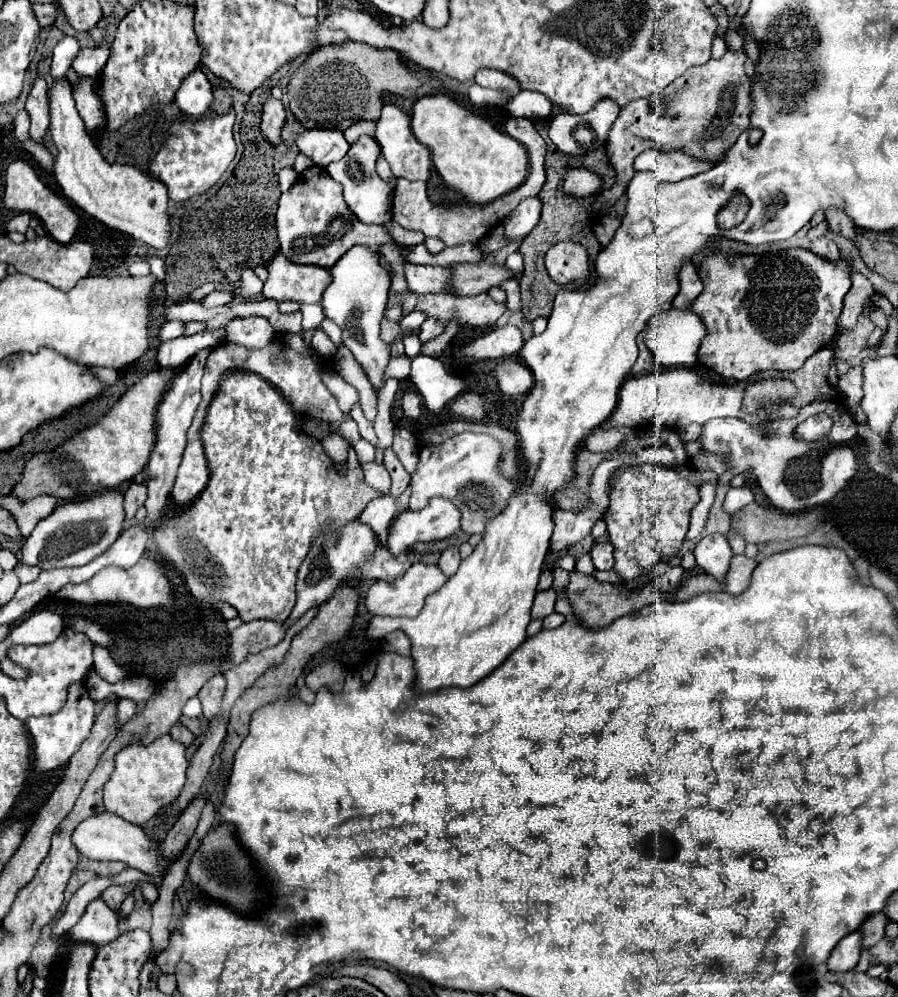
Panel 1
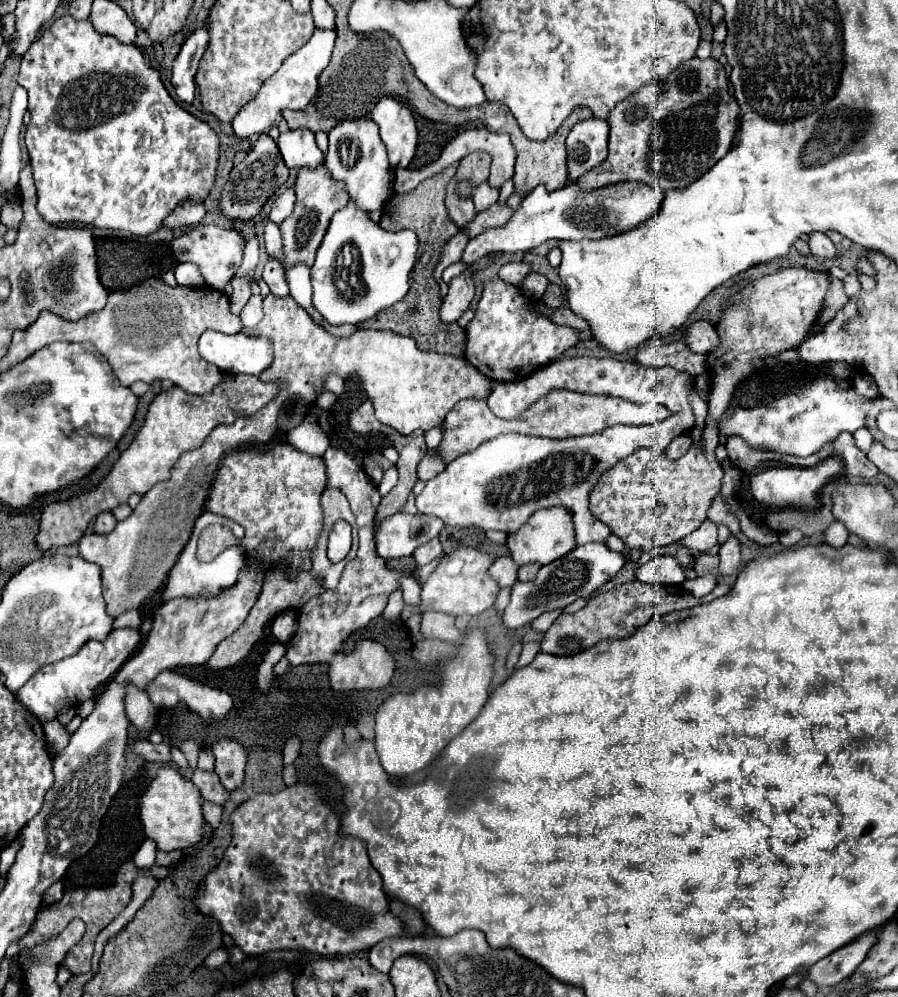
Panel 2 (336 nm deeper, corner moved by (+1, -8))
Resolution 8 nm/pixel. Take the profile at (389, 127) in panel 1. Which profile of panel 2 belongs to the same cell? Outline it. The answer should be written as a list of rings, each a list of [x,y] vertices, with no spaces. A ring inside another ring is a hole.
[[[386,96],[372,110],[372,120],[380,128],[382,142],[388,148],[388,160],[392,168],[408,168],[416,154],[416,120],[406,104]]]

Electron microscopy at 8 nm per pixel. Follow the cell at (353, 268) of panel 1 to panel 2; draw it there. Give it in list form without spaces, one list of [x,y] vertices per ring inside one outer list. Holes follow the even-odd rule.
[[[350,202],[344,210],[332,216],[332,224],[328,226],[328,232],[318,248],[316,262],[310,270],[310,280],[314,286],[314,300],[312,300],[314,308],[332,326],[358,324],[376,316],[376,312],[402,300],[402,296],[408,292],[408,276],[416,260],[416,250],[418,250],[418,240],[412,230],[386,232],[368,218],[368,212],[358,210]]]

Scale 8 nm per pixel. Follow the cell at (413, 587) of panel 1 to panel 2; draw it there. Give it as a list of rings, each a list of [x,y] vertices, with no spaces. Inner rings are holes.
[[[458,548],[452,554],[442,556],[438,568],[422,586],[418,612],[444,612],[450,616],[476,616],[490,608],[496,600],[500,586],[488,576],[488,566],[494,562],[486,552],[474,548]]]

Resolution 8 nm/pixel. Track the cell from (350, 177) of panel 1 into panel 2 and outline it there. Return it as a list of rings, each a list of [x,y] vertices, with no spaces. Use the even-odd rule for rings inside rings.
[[[368,118],[354,120],[354,122],[340,122],[328,134],[328,138],[330,138],[330,148],[324,166],[330,172],[330,176],[336,182],[344,184],[344,190],[348,192],[348,200],[354,202],[358,208],[364,208],[366,212],[382,210],[384,204],[392,198],[394,190],[390,188],[392,182],[390,164],[376,124]]]

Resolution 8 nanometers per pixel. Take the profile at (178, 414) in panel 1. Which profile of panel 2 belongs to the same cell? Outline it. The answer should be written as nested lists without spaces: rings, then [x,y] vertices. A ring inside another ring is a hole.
[[[252,274],[248,278],[244,278],[244,280],[238,280],[238,278],[232,280],[232,286],[234,286],[234,294],[230,296],[230,312],[232,314],[240,314],[240,310],[248,302],[248,298],[250,298],[250,282],[252,280],[254,280]]]

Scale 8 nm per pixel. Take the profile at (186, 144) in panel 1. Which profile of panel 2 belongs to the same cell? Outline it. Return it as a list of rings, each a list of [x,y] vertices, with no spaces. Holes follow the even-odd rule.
[[[72,16],[58,18],[38,42],[30,46],[30,50],[24,54],[20,62],[20,76],[18,84],[28,90],[28,110],[32,114],[30,124],[26,128],[26,148],[34,170],[36,180],[36,192],[38,192],[38,212],[40,216],[50,224],[92,224],[98,228],[112,228],[112,230],[126,230],[138,236],[150,236],[152,232],[160,230],[166,216],[170,216],[176,206],[180,206],[184,200],[196,200],[204,202],[216,182],[216,168],[220,158],[220,138],[218,134],[202,120],[194,118],[186,110],[182,110],[168,94],[160,80],[160,72],[150,68],[144,62],[142,52],[134,44],[122,44],[112,36],[98,34],[88,20],[74,20]]]

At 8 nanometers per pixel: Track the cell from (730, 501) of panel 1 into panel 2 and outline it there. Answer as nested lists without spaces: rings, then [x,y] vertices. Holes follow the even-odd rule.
[[[734,534],[728,536],[728,540],[720,546],[720,574],[730,576],[736,574],[740,568],[740,542]]]

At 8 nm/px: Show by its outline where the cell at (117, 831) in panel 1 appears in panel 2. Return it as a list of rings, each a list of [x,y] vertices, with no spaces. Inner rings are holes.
[[[294,784],[294,786],[284,788],[278,794],[256,794],[252,798],[248,798],[232,814],[232,842],[226,848],[222,862],[204,876],[204,884],[200,884],[200,896],[196,896],[196,900],[194,900],[196,908],[200,908],[200,912],[204,912],[204,916],[216,918],[218,924],[222,926],[222,930],[232,936],[234,944],[244,954],[250,954],[250,956],[258,956],[258,954],[272,952],[272,950],[300,950],[300,952],[312,952],[312,954],[320,954],[320,956],[354,954],[360,950],[368,950],[386,938],[400,936],[402,922],[390,914],[388,898],[382,892],[382,878],[370,864],[370,858],[366,854],[366,844],[356,838],[340,836],[338,828],[340,828],[340,818],[326,806],[326,802],[316,794],[316,790],[312,786]]]

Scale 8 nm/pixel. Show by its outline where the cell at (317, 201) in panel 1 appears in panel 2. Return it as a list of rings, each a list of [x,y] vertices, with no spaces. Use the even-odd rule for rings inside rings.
[[[318,166],[314,170],[300,168],[298,178],[296,178],[296,194],[298,194],[298,200],[296,200],[294,212],[280,224],[282,254],[278,260],[282,264],[308,264],[308,266],[312,266],[316,250],[322,244],[324,232],[328,230],[328,224],[330,224],[334,212],[338,212],[340,208],[344,208],[344,204],[348,204],[348,196],[330,178],[330,174],[324,166]]]

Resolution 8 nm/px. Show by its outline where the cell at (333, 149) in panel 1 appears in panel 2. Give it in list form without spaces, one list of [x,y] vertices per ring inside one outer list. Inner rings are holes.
[[[300,128],[280,134],[276,140],[288,168],[318,168],[324,162],[322,150],[316,146],[314,132]]]

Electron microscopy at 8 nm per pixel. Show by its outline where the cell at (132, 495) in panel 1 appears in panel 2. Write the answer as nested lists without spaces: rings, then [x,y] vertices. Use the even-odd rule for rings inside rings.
[[[102,512],[94,522],[96,534],[108,534],[108,532],[114,530],[114,526],[116,526],[116,518],[114,518],[112,512]]]

